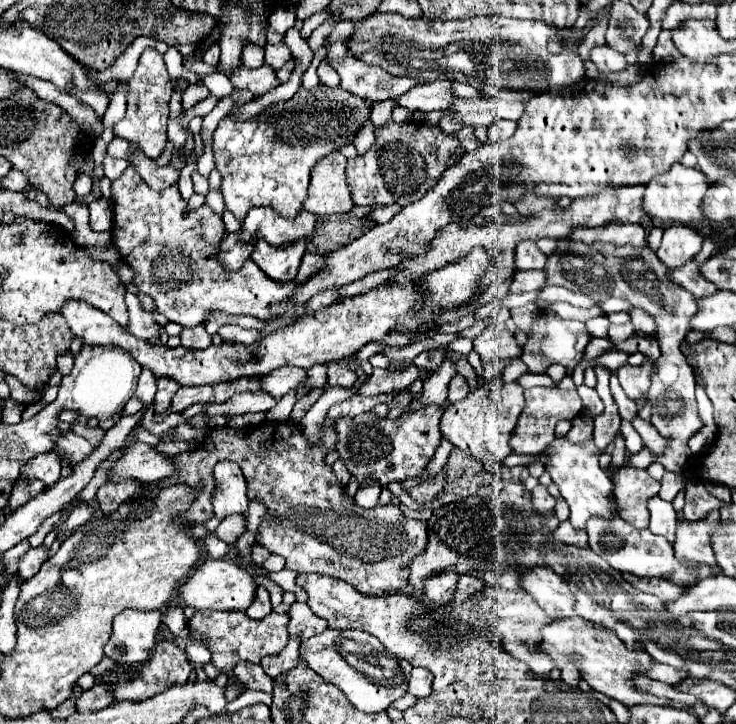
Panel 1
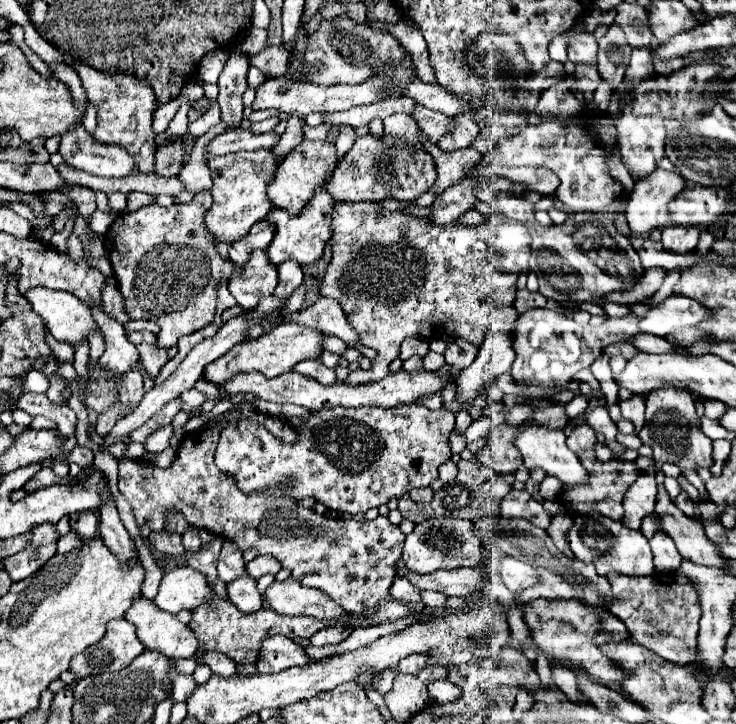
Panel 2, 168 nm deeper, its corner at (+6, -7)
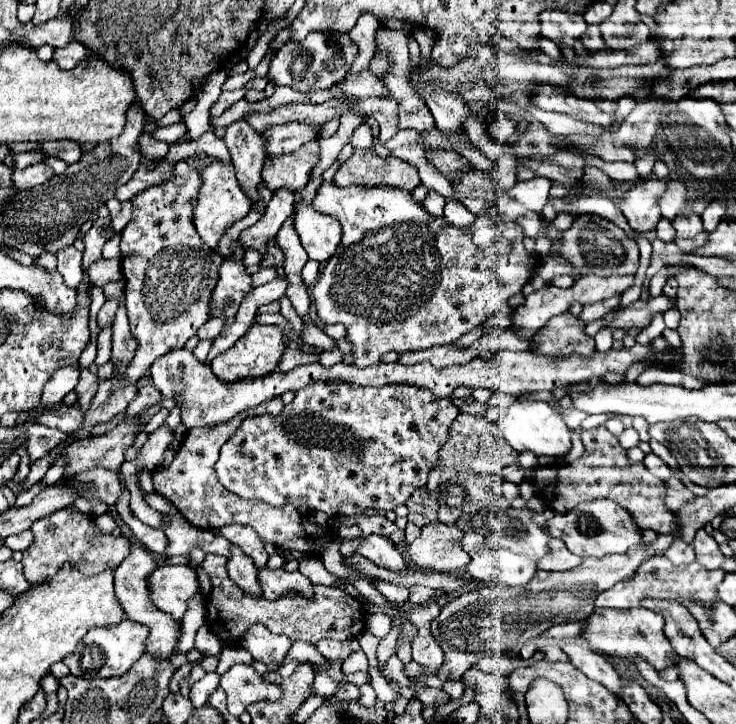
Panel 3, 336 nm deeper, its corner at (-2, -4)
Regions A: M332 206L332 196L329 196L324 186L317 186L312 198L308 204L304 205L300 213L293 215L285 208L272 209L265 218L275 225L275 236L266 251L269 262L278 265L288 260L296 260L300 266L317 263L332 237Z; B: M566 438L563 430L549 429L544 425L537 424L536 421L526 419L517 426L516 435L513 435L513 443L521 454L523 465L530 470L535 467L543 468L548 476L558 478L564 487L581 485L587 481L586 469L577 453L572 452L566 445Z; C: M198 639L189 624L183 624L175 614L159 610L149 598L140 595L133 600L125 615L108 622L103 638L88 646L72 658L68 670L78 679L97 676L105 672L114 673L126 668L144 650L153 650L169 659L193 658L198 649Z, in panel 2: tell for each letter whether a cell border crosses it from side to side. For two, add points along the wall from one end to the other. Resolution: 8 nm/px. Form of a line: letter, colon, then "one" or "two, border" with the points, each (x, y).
A: one
B: one
C: two, border (122, 617), (133, 625), (137, 637), (145, 649)

